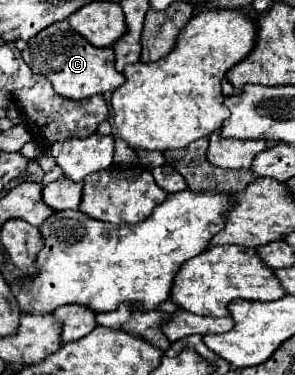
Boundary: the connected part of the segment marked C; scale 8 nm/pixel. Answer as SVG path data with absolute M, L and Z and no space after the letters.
M67 21L53 23L37 33L29 41L29 47L23 51L23 59L31 67L31 71L45 75L51 81L53 89L67 99L87 99L91 95L111 93L121 83L125 83L125 77L115 71L113 49L91 45L77 31L73 31Z

